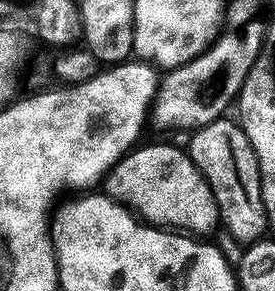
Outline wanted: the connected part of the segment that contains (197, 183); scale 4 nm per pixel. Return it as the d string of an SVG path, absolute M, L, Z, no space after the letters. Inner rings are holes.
M144 145L130 149L121 160L113 164L103 178L104 192L148 224L168 227L173 231L188 231L193 235L209 235L209 232L212 234L219 225L215 195L188 152L184 148L176 149L173 145Z

